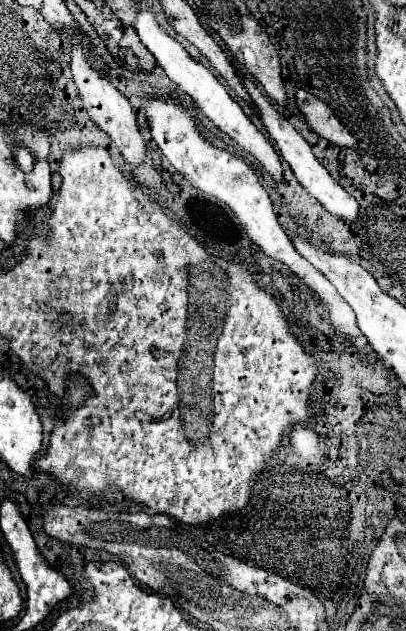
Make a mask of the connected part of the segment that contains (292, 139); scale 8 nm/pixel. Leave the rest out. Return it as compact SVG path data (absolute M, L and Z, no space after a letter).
M239 74L239 78L243 80L247 92L251 94L251 98L253 98L253 102L255 102L255 106L259 108L263 126L267 128L269 136L275 140L275 144L277 144L283 160L291 166L291 170L293 170L295 178L299 180L299 184L301 184L313 198L317 198L319 204L321 204L329 214L333 214L333 216L337 216L337 218L341 218L341 220L347 220L347 222L355 222L355 220L359 218L359 202L357 202L351 194L347 194L345 188L343 188L337 180L331 178L331 174L323 168L323 164L313 156L311 146L309 146L309 144L303 140L303 136L289 124L289 120L285 120L285 116L281 116L281 114L271 106L269 98L267 98L265 94L261 94L261 90L255 88L255 84L253 84L251 80L243 78L241 74Z

